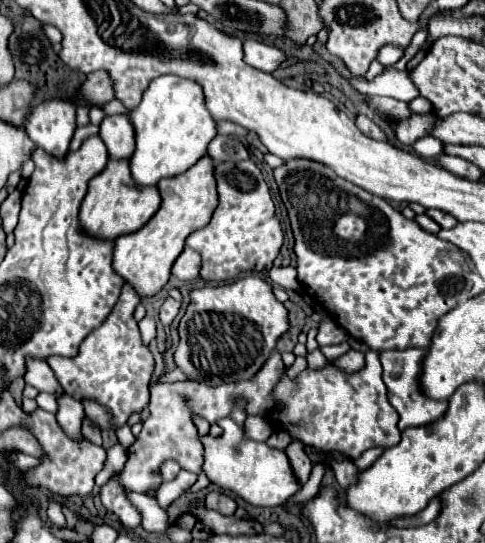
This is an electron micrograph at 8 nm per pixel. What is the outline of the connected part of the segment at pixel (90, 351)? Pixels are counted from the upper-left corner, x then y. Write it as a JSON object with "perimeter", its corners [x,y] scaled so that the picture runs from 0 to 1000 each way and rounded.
{"perimeter":[[[258,521],[229,580],[204,606],[179,617],[155,657],[138,661],[105,654],[97,661],[101,676],[130,713],[130,724],[146,727],[151,735],[204,735],[204,742],[212,746],[231,746],[221,748],[233,761],[229,790],[249,786],[274,757],[291,757],[307,742],[307,709],[320,680],[320,661],[307,639],[295,632],[282,591],[274,587],[274,573],[287,554],[287,540],[266,521]]]}

